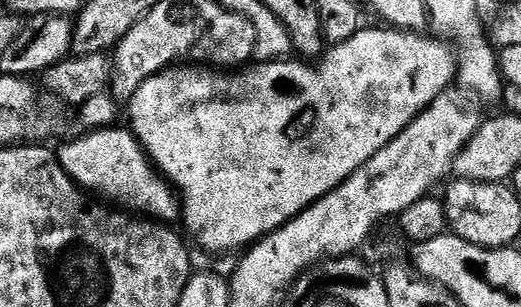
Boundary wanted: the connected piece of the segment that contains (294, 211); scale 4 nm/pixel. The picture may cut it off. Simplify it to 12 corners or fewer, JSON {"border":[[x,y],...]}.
{"border":[[443,40],[175,65],[133,132],[203,252],[241,252],[450,87]]}

